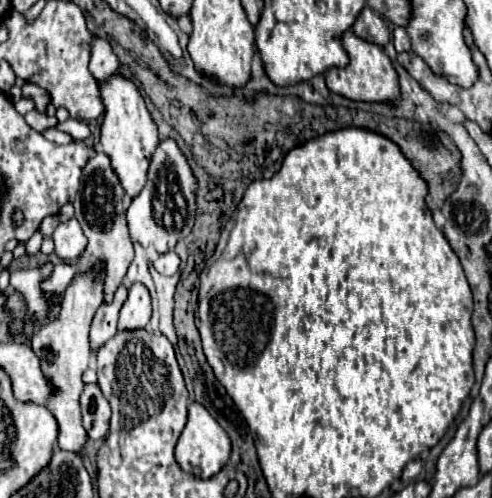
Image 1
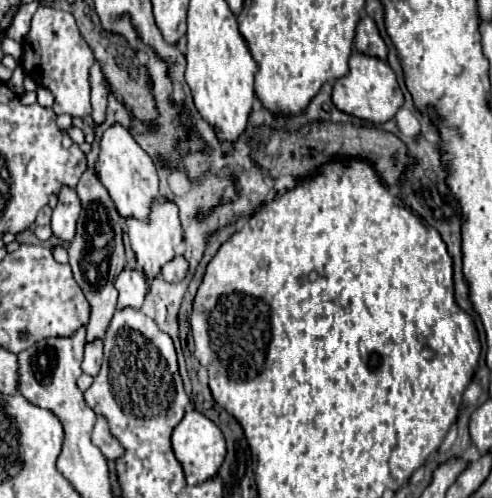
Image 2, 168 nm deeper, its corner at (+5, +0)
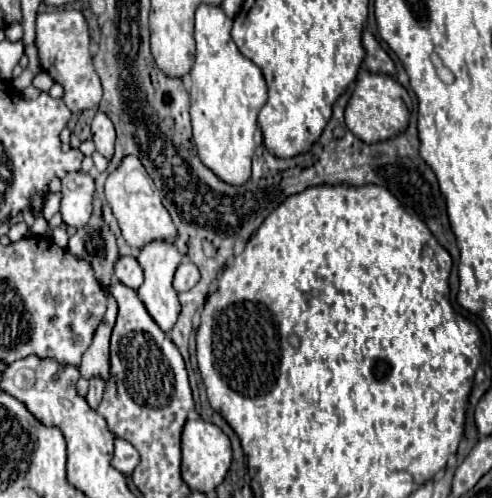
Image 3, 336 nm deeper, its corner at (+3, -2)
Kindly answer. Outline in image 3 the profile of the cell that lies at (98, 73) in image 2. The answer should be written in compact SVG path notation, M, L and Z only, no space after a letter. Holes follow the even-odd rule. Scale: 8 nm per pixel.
M97 110L95 118L91 122L91 132L93 132L93 142L97 146L97 152L101 152L107 160L111 160L113 142L115 142L115 128L103 110Z

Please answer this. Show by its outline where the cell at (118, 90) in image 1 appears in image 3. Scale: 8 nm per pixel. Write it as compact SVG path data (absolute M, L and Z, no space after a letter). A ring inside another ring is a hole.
M123 156L117 170L107 176L105 196L121 226L123 238L133 250L139 250L151 240L157 240L157 238L167 240L175 236L175 224L171 222L171 216L161 202L161 192L155 188L153 178L147 174L145 166L137 156Z

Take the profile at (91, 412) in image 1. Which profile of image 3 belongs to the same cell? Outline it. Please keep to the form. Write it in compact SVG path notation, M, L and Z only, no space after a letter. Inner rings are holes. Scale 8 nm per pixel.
M115 436L115 452L113 452L113 460L111 460L113 468L117 468L123 474L131 474L133 468L137 466L137 462L139 462L137 450L127 440Z

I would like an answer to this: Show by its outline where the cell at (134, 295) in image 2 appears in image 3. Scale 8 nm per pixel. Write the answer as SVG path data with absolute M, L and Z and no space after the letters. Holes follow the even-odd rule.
M125 256L115 264L115 278L133 290L139 290L139 286L143 284L143 270L135 258Z

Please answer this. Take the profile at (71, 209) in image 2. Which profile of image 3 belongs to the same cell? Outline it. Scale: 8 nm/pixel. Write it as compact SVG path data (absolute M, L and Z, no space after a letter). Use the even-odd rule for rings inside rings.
M71 172L61 180L61 216L71 230L85 226L93 210L93 178L85 172Z

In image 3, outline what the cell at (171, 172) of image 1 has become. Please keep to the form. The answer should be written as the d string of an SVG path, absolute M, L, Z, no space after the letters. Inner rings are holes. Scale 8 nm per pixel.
M153 240L149 244L145 244L141 250L139 250L139 256L137 256L137 262L139 266L143 268L145 272L145 282L143 286L137 290L139 298L143 300L147 312L153 316L153 320L161 326L163 332L169 332L177 320L177 314L179 314L179 302L177 302L177 292L173 290L171 286L171 280L173 280L173 274L181 262L181 252L179 248L171 242L171 240Z

